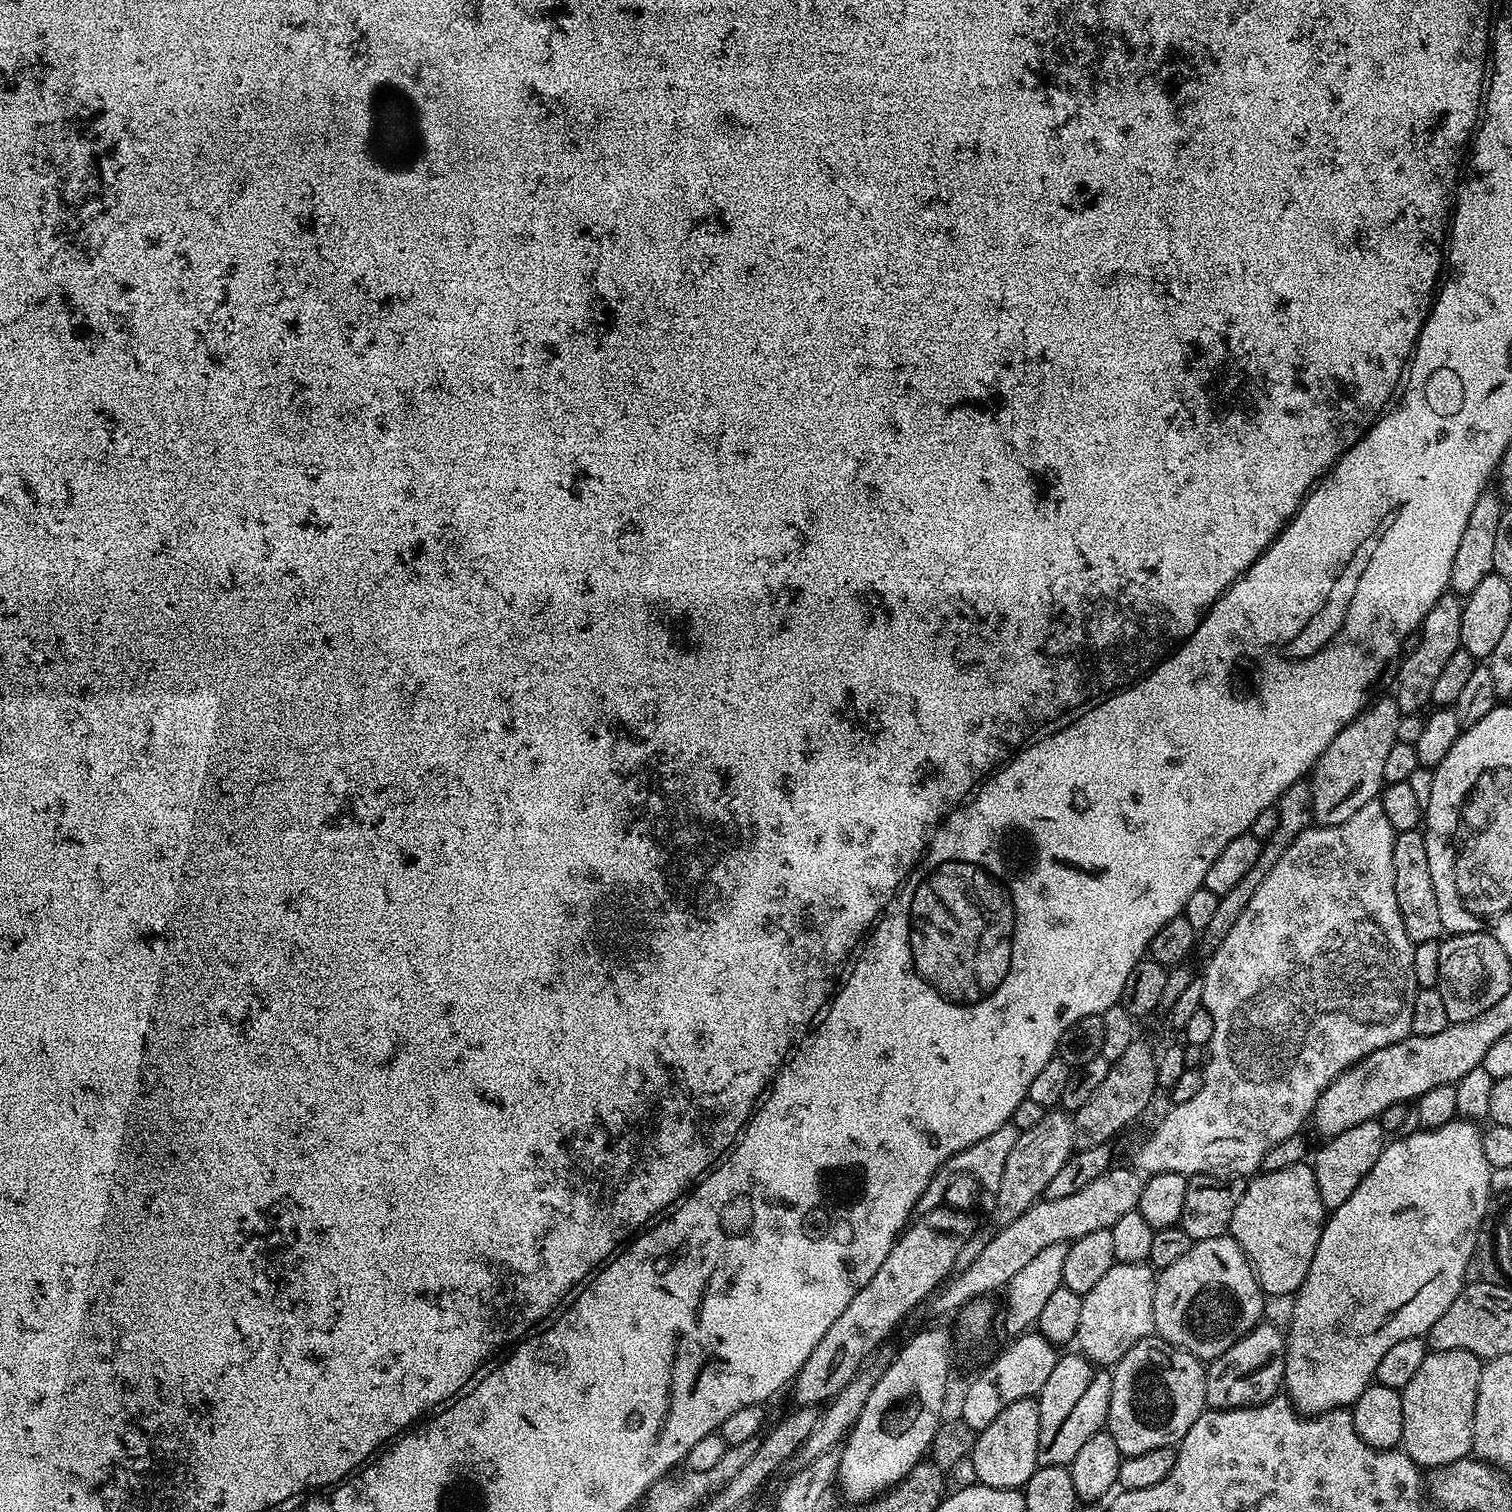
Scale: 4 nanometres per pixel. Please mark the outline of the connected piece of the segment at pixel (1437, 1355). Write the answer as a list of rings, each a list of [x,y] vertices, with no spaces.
[[[1462,1350],[1429,1351],[1414,1378],[1400,1392],[1402,1398],[1403,1452],[1421,1469],[1441,1468],[1465,1459],[1472,1451],[1474,1406],[1482,1361],[1473,1352]]]

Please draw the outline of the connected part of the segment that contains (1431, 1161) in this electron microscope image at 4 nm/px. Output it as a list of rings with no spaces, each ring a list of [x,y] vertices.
[[[1457,1118],[1457,1119],[1455,1119],[1455,1120],[1451,1120],[1451,1122],[1450,1122],[1450,1123],[1448,1123],[1448,1124],[1443,1124],[1443,1125],[1442,1125],[1442,1126],[1438,1126],[1438,1127],[1437,1127],[1437,1128],[1433,1128],[1433,1129],[1431,1129],[1431,1130],[1419,1130],[1419,1131],[1420,1131],[1420,1132],[1416,1132],[1416,1133],[1414,1133],[1414,1134],[1413,1134],[1413,1136],[1404,1136],[1404,1135],[1401,1135],[1401,1136],[1400,1136],[1400,1137],[1399,1137],[1399,1138],[1396,1138],[1396,1139],[1400,1139],[1400,1138],[1401,1138],[1401,1140],[1396,1140],[1396,1141],[1394,1141],[1394,1142],[1393,1142],[1393,1144],[1392,1144],[1392,1141],[1391,1141],[1391,1142],[1388,1142],[1388,1143],[1385,1143],[1385,1146],[1384,1146],[1384,1149],[1383,1149],[1383,1150],[1382,1150],[1382,1154],[1381,1154],[1381,1155],[1380,1155],[1380,1157],[1379,1157],[1379,1158],[1378,1158],[1378,1162],[1374,1162],[1374,1170],[1370,1170],[1370,1174],[1366,1174],[1366,1178],[1365,1178],[1365,1179],[1364,1179],[1364,1181],[1363,1181],[1363,1182],[1361,1182],[1361,1184],[1360,1184],[1360,1185],[1359,1185],[1359,1186],[1358,1186],[1358,1190],[1354,1190],[1354,1194],[1350,1194],[1350,1198],[1346,1198],[1346,1202],[1342,1202],[1342,1206],[1338,1206],[1338,1207],[1337,1207],[1337,1208],[1333,1208],[1333,1209],[1331,1209],[1331,1212],[1330,1212],[1330,1215],[1329,1215],[1329,1216],[1328,1216],[1328,1217],[1327,1217],[1327,1219],[1325,1219],[1325,1221],[1324,1221],[1324,1229],[1322,1229],[1322,1230],[1321,1230],[1321,1232],[1320,1232],[1320,1237],[1319,1237],[1319,1238],[1318,1238],[1318,1250],[1314,1250],[1314,1262],[1310,1262],[1310,1270],[1309,1270],[1309,1271],[1308,1271],[1308,1273],[1307,1273],[1307,1274],[1306,1274],[1306,1278],[1305,1278],[1305,1279],[1304,1279],[1304,1281],[1303,1281],[1303,1282],[1302,1282],[1302,1286],[1301,1286],[1301,1287],[1300,1287],[1300,1288],[1299,1288],[1299,1290],[1297,1290],[1297,1291],[1296,1291],[1296,1292],[1295,1292],[1295,1294],[1294,1294],[1294,1299],[1293,1299],[1293,1300],[1292,1300],[1292,1301],[1291,1301],[1291,1303],[1292,1303],[1292,1302],[1293,1302],[1293,1304],[1292,1304],[1292,1321],[1290,1321],[1290,1322],[1289,1322],[1289,1324],[1288,1324],[1288,1328],[1287,1328],[1287,1327],[1286,1327],[1286,1343],[1285,1343],[1285,1346],[1284,1346],[1284,1383],[1283,1383],[1283,1385],[1282,1385],[1282,1388],[1283,1388],[1283,1391],[1284,1391],[1284,1392],[1285,1392],[1285,1393],[1286,1393],[1286,1396],[1287,1396],[1287,1399],[1289,1399],[1289,1400],[1291,1400],[1291,1401],[1292,1401],[1292,1407],[1293,1407],[1293,1408],[1295,1408],[1295,1409],[1296,1409],[1296,1411],[1297,1411],[1297,1412],[1299,1412],[1299,1413],[1301,1413],[1301,1414],[1303,1414],[1303,1415],[1306,1415],[1306,1416],[1310,1416],[1310,1417],[1314,1417],[1314,1416],[1318,1416],[1318,1415],[1320,1415],[1320,1413],[1322,1413],[1322,1412],[1329,1412],[1329,1411],[1330,1411],[1330,1410],[1334,1410],[1334,1409],[1335,1409],[1335,1408],[1343,1408],[1343,1409],[1347,1409],[1347,1408],[1348,1408],[1348,1407],[1349,1407],[1349,1406],[1351,1406],[1351,1405],[1353,1405],[1353,1404],[1355,1404],[1355,1402],[1356,1402],[1356,1399],[1358,1399],[1358,1397],[1360,1397],[1360,1396],[1361,1396],[1361,1395],[1362,1395],[1362,1393],[1363,1393],[1363,1392],[1365,1392],[1365,1391],[1366,1391],[1366,1390],[1367,1390],[1367,1389],[1368,1389],[1368,1386],[1369,1386],[1369,1384],[1371,1384],[1371,1383],[1373,1383],[1373,1380],[1374,1380],[1374,1377],[1375,1377],[1375,1374],[1376,1374],[1376,1371],[1377,1371],[1377,1370],[1378,1370],[1378,1362],[1382,1362],[1382,1358],[1383,1358],[1383,1356],[1384,1356],[1384,1355],[1386,1355],[1386,1350],[1390,1350],[1390,1346],[1394,1346],[1394,1342],[1406,1342],[1406,1338],[1414,1338],[1414,1337],[1415,1337],[1415,1336],[1419,1336],[1419,1337],[1421,1337],[1421,1338],[1424,1338],[1424,1337],[1427,1337],[1427,1335],[1428,1335],[1428,1331],[1429,1331],[1429,1330],[1430,1330],[1430,1326],[1434,1326],[1434,1322],[1438,1322],[1438,1318],[1442,1318],[1442,1314],[1446,1314],[1446,1306],[1450,1306],[1450,1302],[1454,1302],[1454,1298],[1455,1298],[1455,1297],[1456,1297],[1456,1295],[1457,1295],[1457,1294],[1458,1294],[1458,1293],[1460,1293],[1460,1290],[1461,1290],[1461,1288],[1463,1288],[1463,1287],[1464,1287],[1464,1285],[1465,1285],[1465,1283],[1466,1283],[1466,1277],[1464,1277],[1464,1275],[1466,1275],[1466,1274],[1467,1274],[1467,1272],[1468,1272],[1468,1268],[1469,1268],[1469,1269],[1470,1269],[1470,1265],[1471,1265],[1471,1264],[1472,1264],[1472,1263],[1473,1263],[1473,1256],[1474,1256],[1474,1255],[1475,1255],[1475,1253],[1476,1253],[1476,1245],[1477,1245],[1477,1244],[1478,1244],[1478,1242],[1479,1242],[1479,1238],[1480,1238],[1480,1233],[1481,1233],[1481,1232],[1480,1232],[1480,1227],[1481,1227],[1481,1226],[1482,1226],[1482,1224],[1483,1224],[1483,1222],[1484,1222],[1484,1220],[1485,1220],[1485,1219],[1486,1219],[1486,1217],[1487,1217],[1487,1216],[1488,1216],[1488,1215],[1489,1215],[1489,1213],[1488,1213],[1488,1198],[1490,1198],[1490,1193],[1491,1193],[1491,1184],[1490,1184],[1490,1176],[1491,1176],[1491,1172],[1492,1172],[1492,1168],[1491,1168],[1491,1167],[1490,1167],[1490,1165],[1489,1165],[1489,1162],[1488,1162],[1488,1160],[1487,1160],[1487,1159],[1486,1159],[1486,1157],[1484,1157],[1484,1138],[1483,1138],[1483,1135],[1482,1135],[1482,1132],[1481,1132],[1481,1129],[1479,1129],[1479,1130],[1478,1130],[1478,1129],[1476,1129],[1476,1128],[1475,1128],[1475,1126],[1477,1126],[1477,1125],[1476,1125],[1476,1124],[1475,1124],[1475,1123],[1473,1123],[1473,1121],[1472,1121],[1472,1120],[1471,1120],[1471,1119],[1465,1119],[1465,1118]]]

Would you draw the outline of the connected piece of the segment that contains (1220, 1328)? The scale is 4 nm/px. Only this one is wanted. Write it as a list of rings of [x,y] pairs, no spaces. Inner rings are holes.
[[[1231,1235],[1198,1240],[1190,1250],[1186,1250],[1186,1254],[1182,1254],[1182,1258],[1178,1258],[1178,1262],[1174,1262],[1174,1266],[1163,1269],[1156,1277],[1154,1332],[1176,1348],[1194,1354],[1201,1362],[1211,1362],[1265,1319],[1264,1303],[1266,1297],[1260,1283],[1256,1281],[1252,1263],[1246,1258],[1242,1246],[1238,1246]]]

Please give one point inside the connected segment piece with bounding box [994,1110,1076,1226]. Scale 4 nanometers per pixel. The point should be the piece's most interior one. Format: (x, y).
(1040, 1152)

